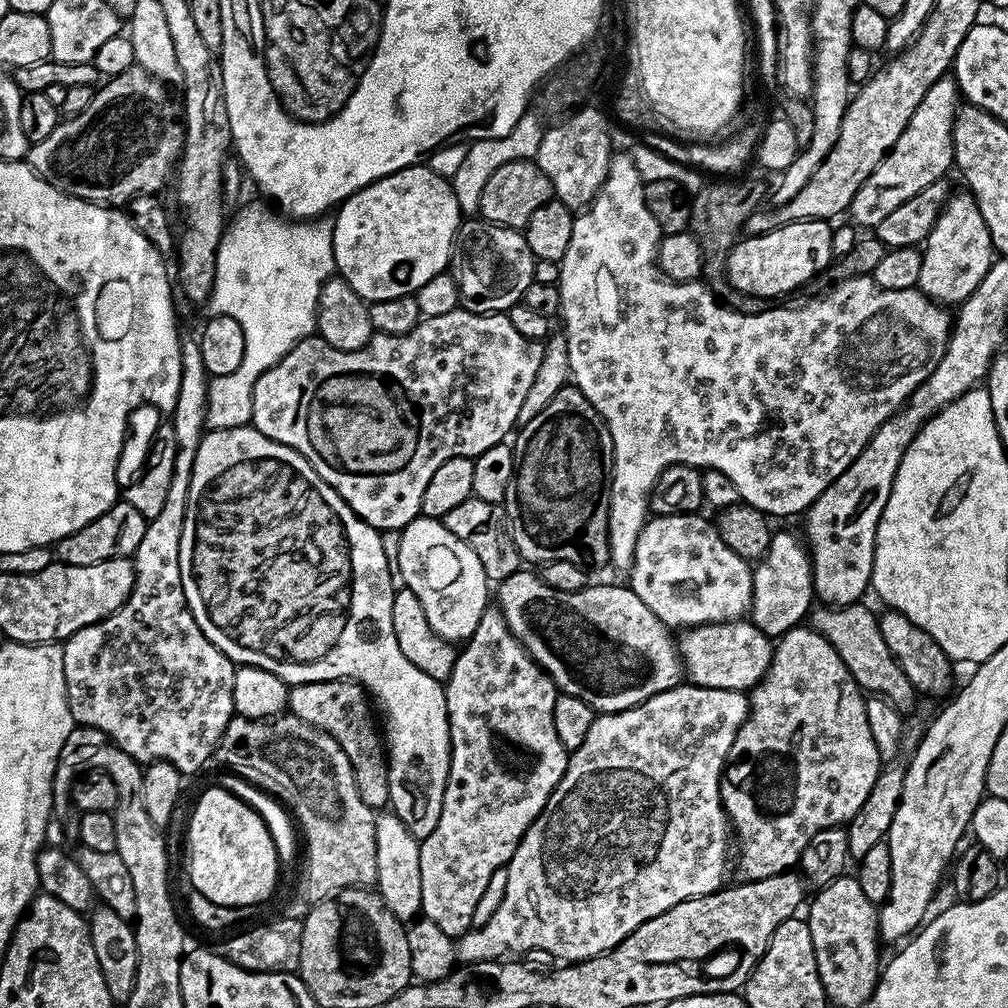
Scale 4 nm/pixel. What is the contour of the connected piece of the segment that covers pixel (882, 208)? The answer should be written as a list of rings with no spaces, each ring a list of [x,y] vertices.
[[[951,75],[938,78],[938,82],[934,82],[934,86],[930,86],[930,90],[926,90],[926,98],[922,98],[922,102],[918,102],[918,110],[914,110],[906,130],[902,130],[902,138],[898,138],[898,142],[888,153],[888,157],[877,166],[874,174],[870,174],[870,178],[866,178],[866,182],[860,187],[858,194],[854,194],[850,216],[853,216],[851,219],[857,225],[865,224],[868,230],[875,229],[876,224],[882,222],[882,218],[886,218],[886,214],[890,214],[890,210],[902,206],[902,202],[906,202],[906,198],[914,198],[914,194],[918,194],[918,190],[930,186],[930,182],[943,180],[949,175],[947,173],[948,168],[950,172],[954,164],[952,158],[952,128],[956,125],[958,111],[956,100],[958,101],[958,89],[956,81]]]

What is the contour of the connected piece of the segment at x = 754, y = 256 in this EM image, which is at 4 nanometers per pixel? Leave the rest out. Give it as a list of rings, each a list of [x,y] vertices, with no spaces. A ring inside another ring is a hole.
[[[796,220],[769,232],[737,239],[728,255],[729,284],[748,295],[763,298],[784,296],[795,288],[803,289],[834,260],[832,230],[833,225],[827,220]]]

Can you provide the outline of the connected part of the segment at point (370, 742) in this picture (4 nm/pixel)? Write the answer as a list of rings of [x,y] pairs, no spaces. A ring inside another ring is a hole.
[[[323,680],[316,684],[301,684],[289,691],[288,710],[299,720],[320,728],[335,737],[347,750],[355,770],[356,788],[366,804],[374,809],[385,807],[389,800],[388,767],[382,753],[382,742],[375,728],[366,720],[370,714],[366,706],[366,692],[354,682]],[[350,720],[359,720],[358,731],[350,726]]]

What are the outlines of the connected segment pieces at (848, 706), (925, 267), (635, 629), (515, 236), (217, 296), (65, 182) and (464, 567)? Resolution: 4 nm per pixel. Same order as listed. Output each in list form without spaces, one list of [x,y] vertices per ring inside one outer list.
[[[797,626],[775,641],[772,649],[772,665],[768,668],[764,679],[751,689],[748,717],[745,718],[744,725],[740,727],[734,738],[734,746],[730,746],[728,765],[720,777],[720,800],[724,803],[724,813],[728,815],[735,835],[737,832],[741,842],[744,843],[744,857],[741,858],[740,864],[748,871],[746,873],[747,879],[761,880],[779,872],[789,871],[793,866],[799,865],[800,856],[803,854],[805,846],[823,828],[847,825],[856,817],[858,810],[862,810],[862,802],[866,802],[866,794],[870,794],[870,790],[874,790],[874,782],[880,776],[882,757],[870,734],[870,726],[864,709],[865,701],[860,700],[860,696],[862,697],[861,689],[852,679],[850,670],[846,670],[842,658],[838,658],[832,643],[825,636],[821,636],[819,632],[813,632],[808,626]]]
[[[953,191],[949,195],[944,209],[940,211],[940,217],[934,222],[932,232],[922,245],[920,257],[922,258],[922,274],[918,274],[918,287],[937,304],[959,306],[966,298],[970,298],[970,294],[974,294],[974,290],[978,290],[982,278],[986,278],[986,274],[992,269],[994,249],[990,230],[986,230],[986,218],[982,218],[982,210],[978,210],[976,199],[972,197],[971,192]]]
[[[521,570],[499,581],[494,600],[500,603],[498,611],[516,641],[556,683],[557,689],[565,696],[575,696],[597,713],[621,712],[681,683],[682,661],[677,645],[650,606],[627,583],[595,584],[577,592],[559,592],[546,586],[535,571]]]
[[[483,218],[465,219],[456,234],[456,246],[450,261],[450,273],[456,280],[459,303],[464,311],[476,312],[479,316],[507,313],[523,301],[526,290],[532,285],[536,261],[536,255],[530,250],[523,231],[489,224]]]
[[[248,204],[233,220],[231,217],[216,255],[214,286],[206,308],[209,308],[212,316],[229,316],[238,322],[238,326],[242,326],[246,350],[238,370],[216,374],[209,379],[206,423],[209,429],[242,428],[251,421],[252,387],[260,375],[278,363],[297,342],[316,332],[318,298],[322,294],[323,284],[336,272],[331,219],[293,220],[264,204]]]
[[[133,66],[122,70],[122,74],[111,77],[107,82],[101,83],[99,87],[93,91],[90,106],[86,106],[86,110],[82,110],[82,114],[77,116],[69,116],[61,119],[58,126],[54,126],[54,131],[46,138],[42,138],[42,142],[31,145],[28,150],[26,162],[35,170],[46,182],[50,182],[50,186],[54,186],[58,190],[62,190],[71,196],[77,196],[83,200],[90,200],[94,204],[103,204],[105,206],[124,206],[134,199],[135,196],[150,196],[153,194],[163,193],[164,183],[168,180],[168,175],[173,175],[174,169],[177,167],[180,158],[180,149],[182,147],[182,120],[178,115],[178,104],[168,97],[169,89],[165,87],[161,81],[146,71],[145,68]]]
[[[415,516],[405,528],[399,529],[398,539],[394,553],[395,571],[404,579],[404,588],[418,598],[433,632],[449,642],[467,642],[474,630],[478,630],[478,622],[490,608],[490,581],[486,570],[482,570],[482,562],[478,562],[478,554],[474,554],[474,550],[470,550],[462,538],[450,534],[443,519],[434,516]]]

